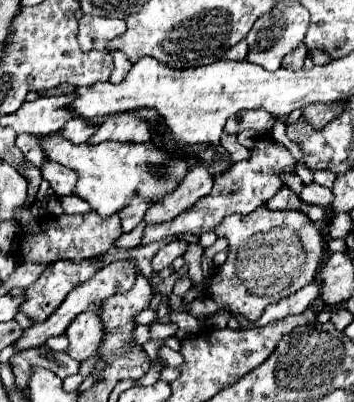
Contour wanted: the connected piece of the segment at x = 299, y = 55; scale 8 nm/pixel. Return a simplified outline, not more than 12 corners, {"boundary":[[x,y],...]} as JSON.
{"boundary":[[299,45],[283,59],[283,67],[301,69],[307,45]]}

